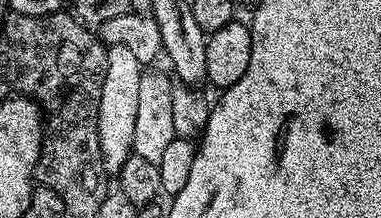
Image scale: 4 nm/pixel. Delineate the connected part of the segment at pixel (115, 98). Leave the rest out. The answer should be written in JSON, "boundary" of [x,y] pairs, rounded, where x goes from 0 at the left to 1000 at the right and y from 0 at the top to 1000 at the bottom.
{"boundary":[[[331,211],[281,225],[273,385],[265,390],[255,596],[262,606],[268,761],[286,803],[307,803],[349,702],[367,367],[378,303]]]}

